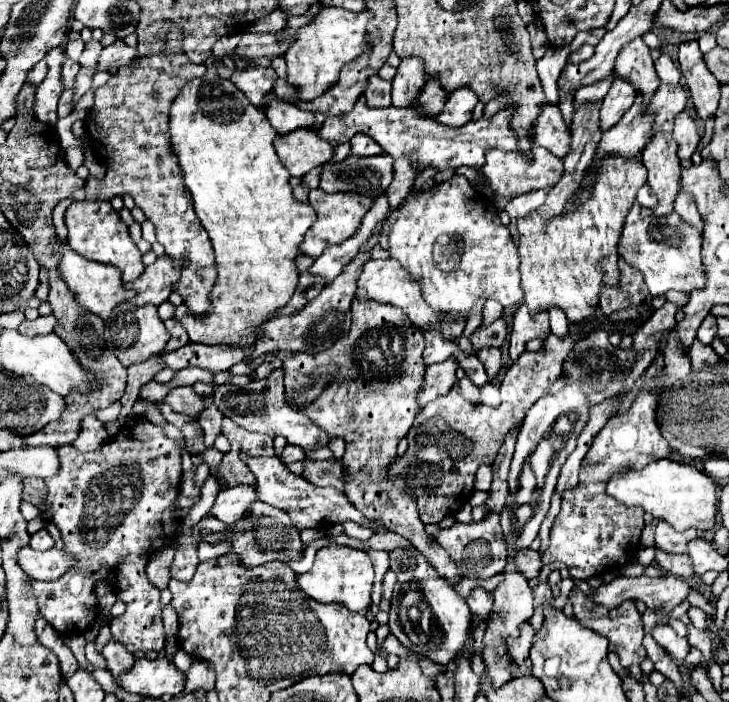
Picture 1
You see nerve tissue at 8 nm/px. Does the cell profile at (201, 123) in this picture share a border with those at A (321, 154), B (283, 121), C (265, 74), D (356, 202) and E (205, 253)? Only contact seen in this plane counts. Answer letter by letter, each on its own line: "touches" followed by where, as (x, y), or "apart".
A: touches (279, 158)
B: touches (269, 122)
C: touches (243, 93)
D: touches (310, 227)
E: touches (193, 201)

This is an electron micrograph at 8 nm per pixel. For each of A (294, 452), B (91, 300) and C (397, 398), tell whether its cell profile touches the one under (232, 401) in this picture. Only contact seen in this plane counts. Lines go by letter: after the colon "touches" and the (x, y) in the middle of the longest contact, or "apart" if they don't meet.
A: touches (298, 446)
B: apart
C: touches (312, 421)

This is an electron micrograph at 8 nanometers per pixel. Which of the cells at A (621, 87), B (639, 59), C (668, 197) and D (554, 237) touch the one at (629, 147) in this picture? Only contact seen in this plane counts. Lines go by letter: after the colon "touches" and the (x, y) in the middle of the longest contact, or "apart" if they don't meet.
A: touches (621, 116)
B: touches (641, 100)
C: touches (645, 146)
D: touches (616, 155)

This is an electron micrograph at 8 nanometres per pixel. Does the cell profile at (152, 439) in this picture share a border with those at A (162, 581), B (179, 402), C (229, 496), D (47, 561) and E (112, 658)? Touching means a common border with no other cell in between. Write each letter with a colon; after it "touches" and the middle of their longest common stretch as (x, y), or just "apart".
A: touches (147, 564)
B: apart
C: apart
D: touches (62, 573)
E: touches (121, 645)

